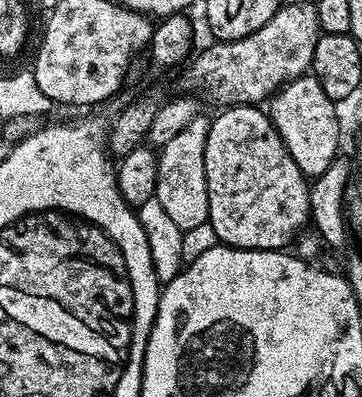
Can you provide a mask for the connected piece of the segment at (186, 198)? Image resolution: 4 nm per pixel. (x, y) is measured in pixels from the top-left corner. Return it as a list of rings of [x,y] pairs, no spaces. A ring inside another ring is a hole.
[[[200,116],[189,120],[169,144],[158,151],[159,171],[155,181],[155,198],[165,208],[166,215],[177,224],[177,228],[187,231],[209,221],[209,192],[205,184],[205,140],[209,136],[211,118]]]

